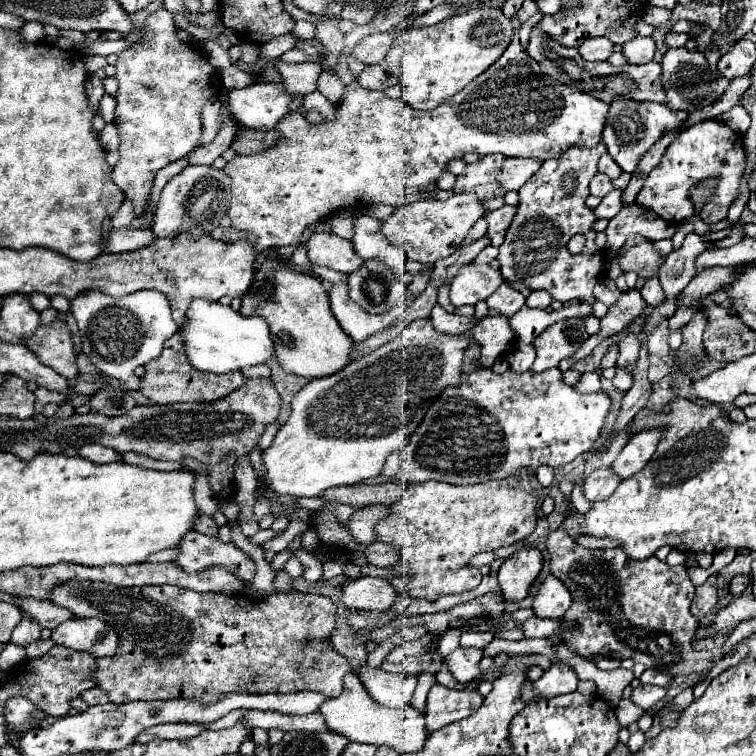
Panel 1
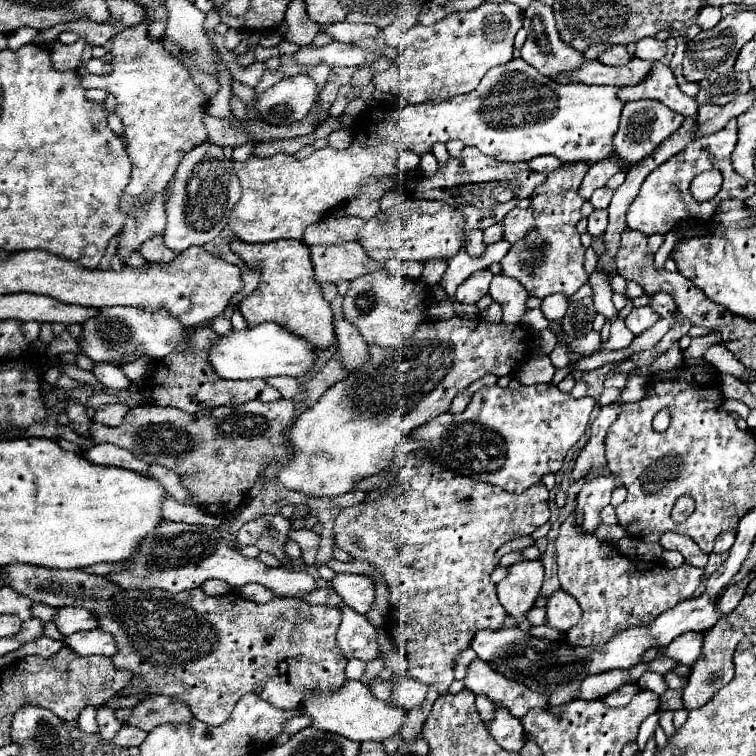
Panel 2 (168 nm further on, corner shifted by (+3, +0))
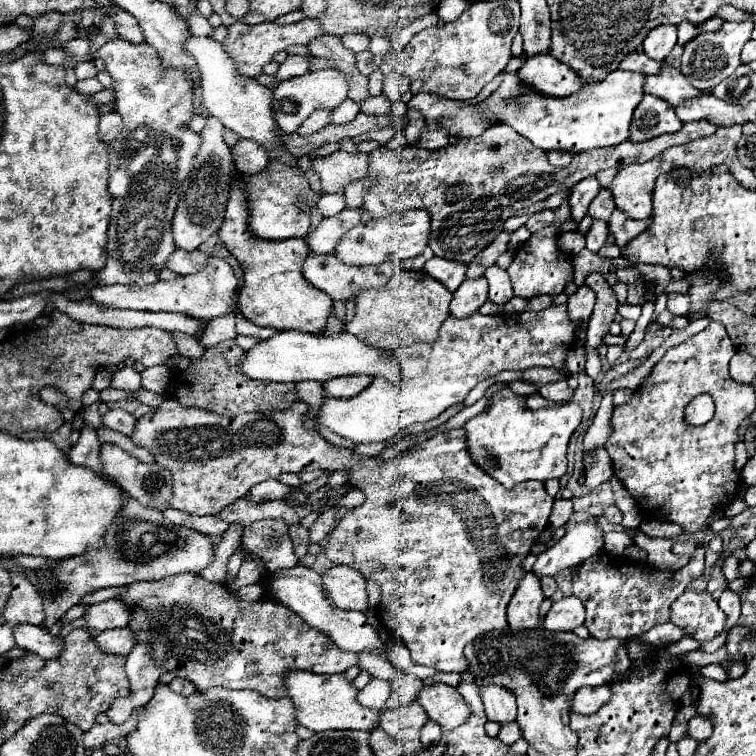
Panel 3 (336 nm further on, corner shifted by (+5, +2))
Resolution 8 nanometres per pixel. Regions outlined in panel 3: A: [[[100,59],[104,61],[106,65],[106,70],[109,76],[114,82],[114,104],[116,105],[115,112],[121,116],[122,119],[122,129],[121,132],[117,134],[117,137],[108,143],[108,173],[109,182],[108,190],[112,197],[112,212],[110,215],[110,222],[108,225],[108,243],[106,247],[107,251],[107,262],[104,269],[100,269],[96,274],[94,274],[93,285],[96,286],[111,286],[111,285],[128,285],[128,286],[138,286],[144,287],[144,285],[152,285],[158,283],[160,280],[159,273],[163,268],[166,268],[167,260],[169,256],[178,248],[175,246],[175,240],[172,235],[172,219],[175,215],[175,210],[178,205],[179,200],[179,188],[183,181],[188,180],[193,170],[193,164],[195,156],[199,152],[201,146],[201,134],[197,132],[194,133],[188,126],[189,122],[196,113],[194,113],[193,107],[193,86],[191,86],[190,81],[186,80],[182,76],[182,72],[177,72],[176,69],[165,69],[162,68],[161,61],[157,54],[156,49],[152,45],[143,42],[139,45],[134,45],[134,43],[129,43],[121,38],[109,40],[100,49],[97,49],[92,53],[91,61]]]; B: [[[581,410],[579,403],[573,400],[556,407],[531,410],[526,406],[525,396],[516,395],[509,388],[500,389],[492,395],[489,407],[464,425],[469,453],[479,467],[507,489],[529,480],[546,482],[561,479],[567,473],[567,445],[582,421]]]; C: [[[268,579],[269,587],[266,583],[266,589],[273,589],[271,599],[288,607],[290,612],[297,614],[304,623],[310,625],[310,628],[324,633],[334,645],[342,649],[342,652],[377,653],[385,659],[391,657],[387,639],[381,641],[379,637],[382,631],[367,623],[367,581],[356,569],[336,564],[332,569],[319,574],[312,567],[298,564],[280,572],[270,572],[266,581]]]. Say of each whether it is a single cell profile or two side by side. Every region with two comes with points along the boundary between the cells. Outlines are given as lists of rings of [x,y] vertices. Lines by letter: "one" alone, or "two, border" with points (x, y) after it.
A: one
B: one
C: two, border (322, 574), (322, 588), (329, 601), (335, 607), (364, 612)

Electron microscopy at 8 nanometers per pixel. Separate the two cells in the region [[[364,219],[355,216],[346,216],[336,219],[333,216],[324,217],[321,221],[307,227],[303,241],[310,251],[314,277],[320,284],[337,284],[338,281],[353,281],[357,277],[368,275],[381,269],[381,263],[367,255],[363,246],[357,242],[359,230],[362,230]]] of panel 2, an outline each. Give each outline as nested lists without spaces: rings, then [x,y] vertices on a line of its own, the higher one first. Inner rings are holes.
[[[330,215],[307,227],[302,240],[307,246],[354,242],[357,241],[359,230],[362,230],[363,224],[365,224],[364,219],[359,217],[346,216],[336,219]]]
[[[357,241],[308,246],[314,277],[320,284],[353,281],[381,269]]]

